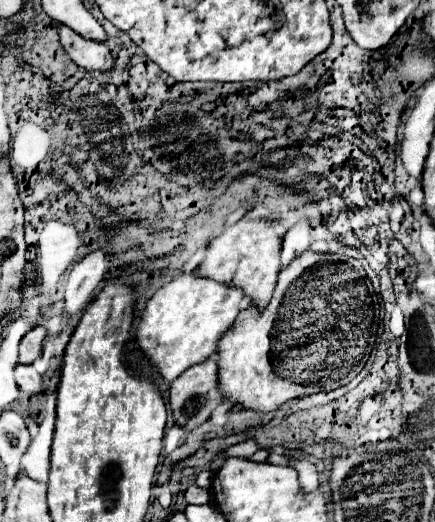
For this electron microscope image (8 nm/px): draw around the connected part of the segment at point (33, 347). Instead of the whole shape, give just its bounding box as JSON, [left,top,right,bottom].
[18,326,46,364]

